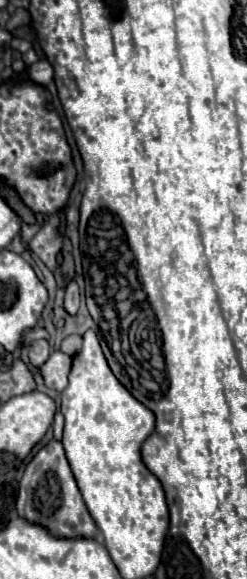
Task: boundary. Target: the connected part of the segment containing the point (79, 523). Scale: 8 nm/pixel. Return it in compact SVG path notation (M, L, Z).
M51 440L45 444L33 460L27 464L23 478L19 482L19 496L17 496L17 512L19 516L45 526L55 536L63 538L95 538L97 528L95 522L81 498L69 462L65 458L65 450L59 440Z

